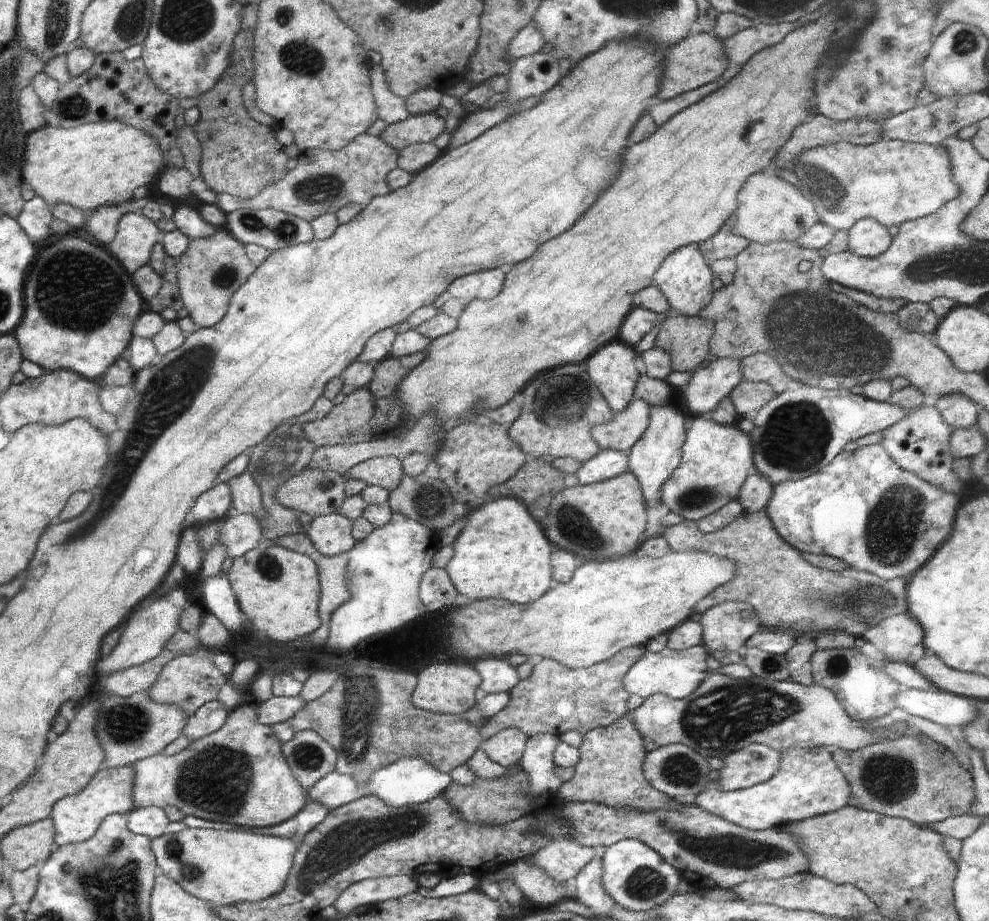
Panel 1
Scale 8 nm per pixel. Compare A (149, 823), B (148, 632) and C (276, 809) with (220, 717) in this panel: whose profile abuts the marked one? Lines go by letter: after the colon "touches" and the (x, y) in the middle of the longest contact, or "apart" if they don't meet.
A: apart
B: apart
C: touches (215, 730)

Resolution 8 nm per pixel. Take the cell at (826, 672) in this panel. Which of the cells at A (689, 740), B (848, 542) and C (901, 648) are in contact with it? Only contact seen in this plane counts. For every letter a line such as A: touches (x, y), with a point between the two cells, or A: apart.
A: touches (839, 704)
B: apart
C: touches (884, 655)

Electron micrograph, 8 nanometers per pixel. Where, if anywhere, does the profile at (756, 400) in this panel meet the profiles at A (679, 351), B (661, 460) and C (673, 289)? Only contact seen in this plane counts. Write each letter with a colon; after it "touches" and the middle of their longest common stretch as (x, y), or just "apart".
A: apart
B: apart
C: apart

